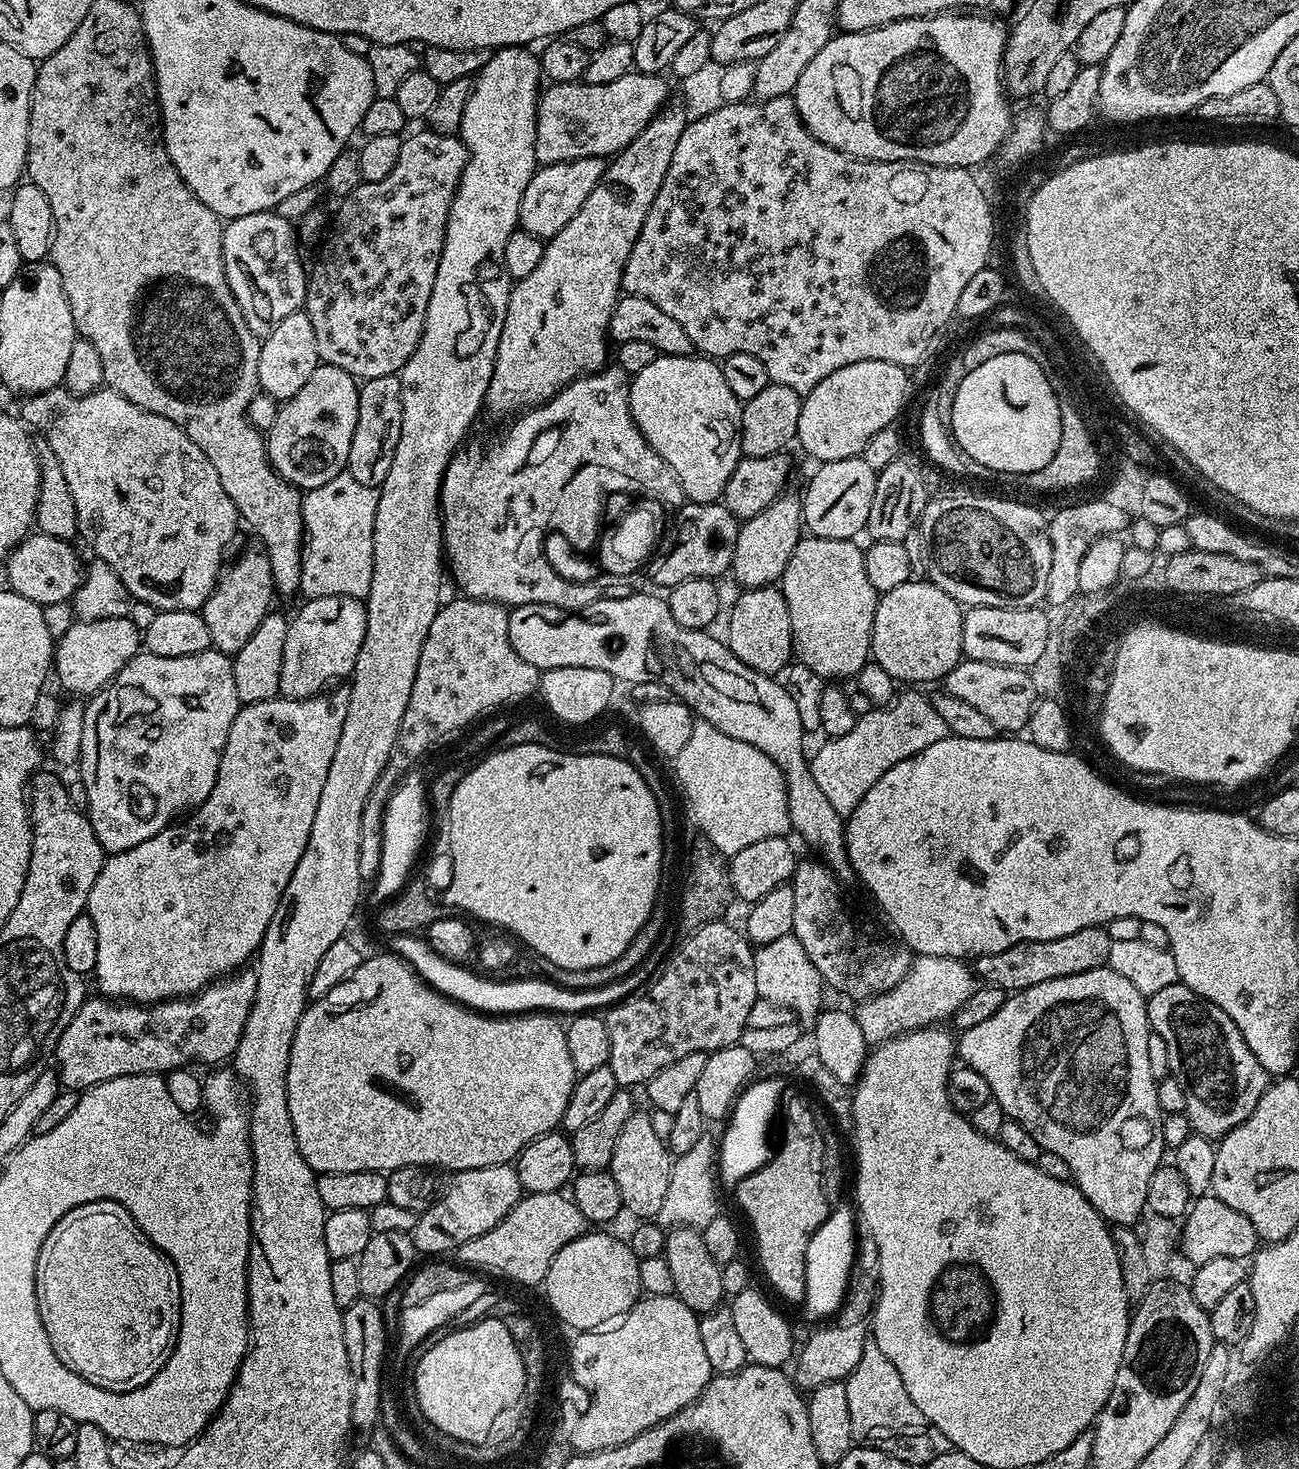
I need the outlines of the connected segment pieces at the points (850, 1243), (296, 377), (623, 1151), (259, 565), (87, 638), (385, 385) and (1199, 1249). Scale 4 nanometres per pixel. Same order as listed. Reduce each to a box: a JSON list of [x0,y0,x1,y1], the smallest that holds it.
[[802,1202,858,1322],[258,310,320,402],[610,1110,673,1218],[202,551,277,658],[54,616,142,698],[347,375,402,489],[1178,1194,1258,1266]]

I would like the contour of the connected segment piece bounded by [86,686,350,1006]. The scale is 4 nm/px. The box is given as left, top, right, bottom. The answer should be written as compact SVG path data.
M336 686L327 694L311 696L305 700L277 698L243 705L234 718L234 726L230 726L230 734L222 750L222 762L218 762L218 778L214 782L214 790L210 790L210 798L206 798L204 804L175 826L162 829L154 834L154 838L138 842L138 846L130 850L113 852L105 859L98 878L94 878L86 909L86 915L94 918L94 927L98 930L98 962L94 979L97 986L104 991L101 993L105 997L117 1002L147 1006L159 1004L162 1000L194 996L209 984L243 969L247 965L244 963L248 959L251 961L259 953L266 926L270 926L270 918L274 918L274 910L278 910L278 902L282 902L282 894L298 866L298 858L302 858L302 850L306 850L306 842L310 842L310 826L314 826L314 814L318 811L322 785L326 782L326 774L330 774L330 761L334 759L338 738L342 738L342 722L346 722L349 702L348 688Z

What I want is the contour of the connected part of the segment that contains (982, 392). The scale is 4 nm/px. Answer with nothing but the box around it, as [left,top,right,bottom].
[951,354,1062,468]

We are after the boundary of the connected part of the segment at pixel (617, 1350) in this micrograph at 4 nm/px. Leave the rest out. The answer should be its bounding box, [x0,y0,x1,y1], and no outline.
[566,1294,714,1452]

